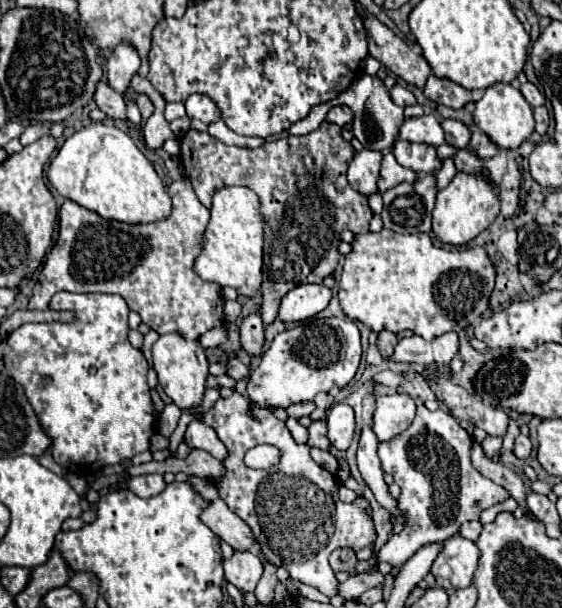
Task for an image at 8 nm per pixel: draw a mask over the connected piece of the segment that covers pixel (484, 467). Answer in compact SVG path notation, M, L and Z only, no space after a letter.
M473 443L473 447L471 447L471 463L473 463L473 467L481 473L481 475L485 475L487 479L491 479L491 481L495 481L497 485L501 485L501 487L505 487L509 493L511 493L511 497L519 503L519 507L525 511L525 515L531 515L531 519L535 519L535 515L531 513L531 511L527 511L527 505L525 505L525 487L523 487L523 481L517 477L517 473L515 471L511 471L507 465L503 465L503 463L495 463L493 459L487 459L485 457L485 451L483 451L483 447L481 447L481 443Z

